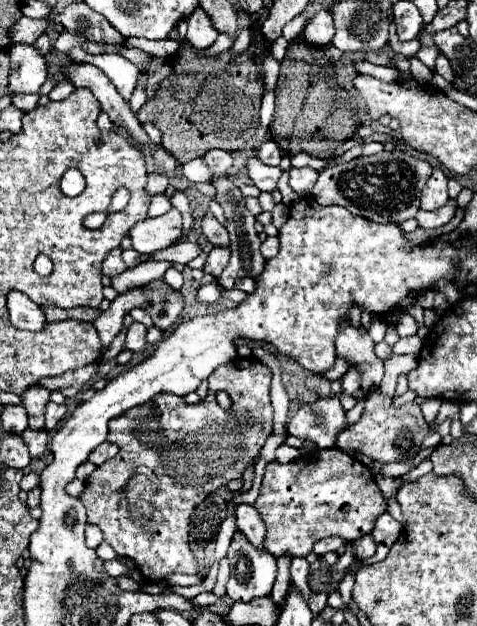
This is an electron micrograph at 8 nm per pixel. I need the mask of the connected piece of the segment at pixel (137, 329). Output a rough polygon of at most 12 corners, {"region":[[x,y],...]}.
{"region":[[140,322],[128,328],[126,346],[142,352],[148,346],[146,326]]}

